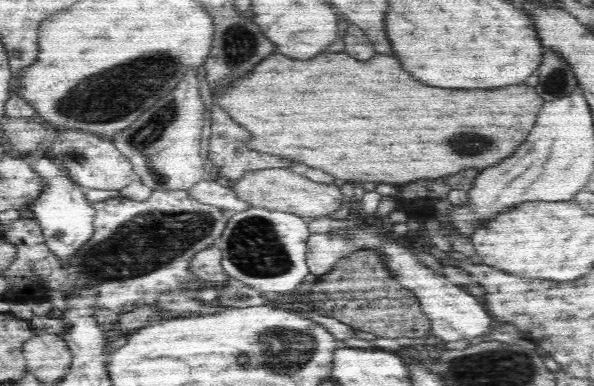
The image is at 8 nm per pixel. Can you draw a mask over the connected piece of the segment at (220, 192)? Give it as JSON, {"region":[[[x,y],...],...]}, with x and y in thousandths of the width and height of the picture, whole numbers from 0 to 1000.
{"region":[[[343,464],[318,495],[320,505],[345,531],[360,531],[374,544],[382,544],[389,560],[414,547],[423,534],[396,505],[387,484],[374,484],[364,469],[350,472]]]}

